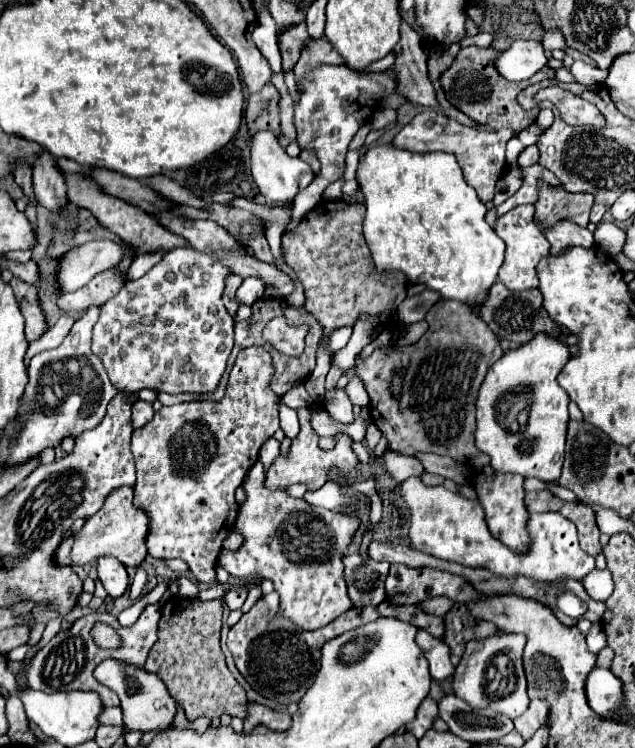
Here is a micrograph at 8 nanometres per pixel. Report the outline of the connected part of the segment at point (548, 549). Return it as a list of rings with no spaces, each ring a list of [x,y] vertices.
[[[420,478],[406,480],[400,494],[410,508],[410,542],[414,550],[470,568],[482,566],[498,576],[522,574],[548,584],[562,578],[580,580],[590,570],[594,570],[594,558],[578,546],[576,526],[560,512],[530,514],[528,530],[534,538],[532,550],[528,554],[514,554],[508,546],[490,534],[482,504],[478,500],[466,500],[464,496],[450,492],[444,486],[424,486]]]

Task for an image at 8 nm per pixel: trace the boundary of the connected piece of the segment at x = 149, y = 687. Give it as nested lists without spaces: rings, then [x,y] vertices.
[[[104,660],[96,670],[94,678],[114,690],[120,696],[122,702],[122,712],[124,712],[124,728],[126,730],[138,730],[138,732],[164,732],[172,726],[174,716],[176,716],[176,702],[168,694],[164,682],[150,672],[138,670],[134,666],[116,662],[116,660]]]

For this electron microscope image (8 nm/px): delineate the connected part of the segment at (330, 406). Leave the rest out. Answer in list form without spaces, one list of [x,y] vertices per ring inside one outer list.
[[[328,390],[324,406],[326,406],[326,410],[330,412],[330,416],[334,420],[344,422],[344,424],[354,422],[352,402],[350,402],[350,398],[348,398],[348,394],[344,390]]]

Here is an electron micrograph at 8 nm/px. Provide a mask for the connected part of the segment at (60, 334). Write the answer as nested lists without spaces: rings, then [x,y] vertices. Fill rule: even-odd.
[[[64,314],[64,316],[62,316],[54,326],[49,328],[41,338],[37,341],[31,342],[24,357],[26,367],[28,368],[31,358],[34,355],[44,350],[56,348],[56,346],[64,340],[64,336],[70,332],[72,324],[74,324],[74,316]]]

